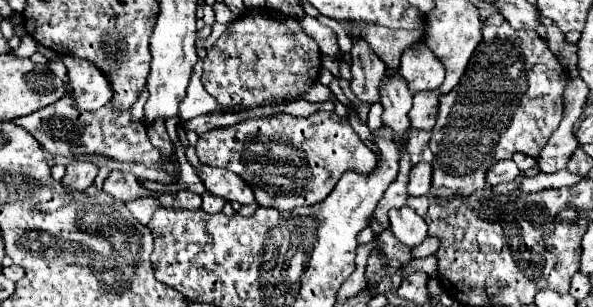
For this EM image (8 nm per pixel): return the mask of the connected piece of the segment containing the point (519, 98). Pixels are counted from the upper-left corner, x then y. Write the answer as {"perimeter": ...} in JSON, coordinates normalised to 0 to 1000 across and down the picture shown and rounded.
{"perimeter":[[[857,78],[816,85],[813,137],[803,150],[776,274],[742,326],[735,404],[722,463],[732,502],[728,619],[755,612],[766,632],[789,645],[796,638],[796,625],[820,612],[820,560],[830,534],[850,515],[863,515],[867,495],[907,515],[948,391],[948,306],[954,274],[958,235],[901,98],[863,98]]]}

